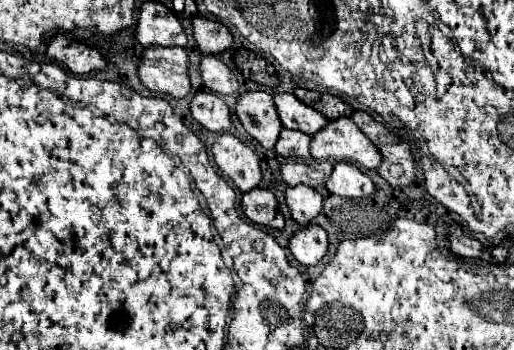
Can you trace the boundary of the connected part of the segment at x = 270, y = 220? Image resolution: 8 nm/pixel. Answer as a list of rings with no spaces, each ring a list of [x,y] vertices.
[[[251,189],[243,193],[241,197],[241,209],[247,219],[251,219],[257,225],[283,229],[285,221],[283,215],[277,209],[277,199],[267,189]]]

